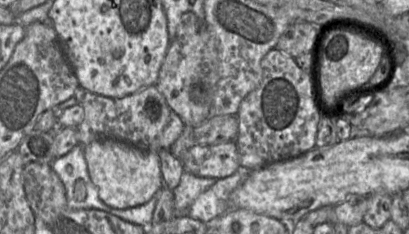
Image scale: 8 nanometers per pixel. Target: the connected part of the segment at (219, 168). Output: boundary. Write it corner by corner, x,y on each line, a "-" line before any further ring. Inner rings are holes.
235,140
213,145
196,144
179,159
183,169
197,177
222,179
240,167

